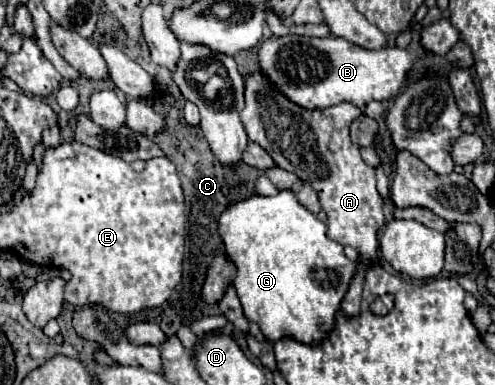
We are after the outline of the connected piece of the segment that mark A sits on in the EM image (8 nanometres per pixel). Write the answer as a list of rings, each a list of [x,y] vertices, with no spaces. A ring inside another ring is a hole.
[[[261,73],[249,75],[245,79],[245,109],[241,111],[241,121],[249,139],[261,145],[271,155],[277,167],[295,173],[299,179],[307,181],[317,191],[319,203],[323,211],[327,213],[327,227],[329,227],[327,235],[341,245],[355,247],[363,257],[371,261],[375,259],[375,253],[377,253],[377,231],[385,225],[385,217],[381,209],[383,199],[379,197],[375,189],[375,167],[367,165],[361,159],[359,145],[355,145],[349,135],[351,123],[359,117],[359,113],[361,109],[357,109],[351,103],[341,103],[337,107],[327,107],[319,111],[307,111],[291,103],[289,99],[283,99],[279,91],[273,91]]]

